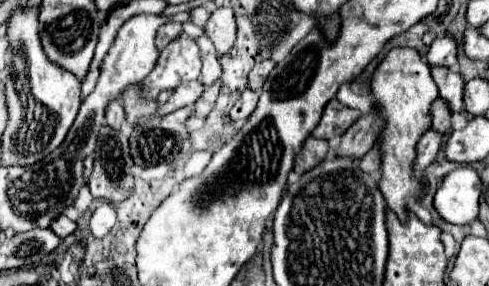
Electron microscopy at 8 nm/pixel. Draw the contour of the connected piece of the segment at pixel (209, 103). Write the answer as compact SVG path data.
M215 82L215 84L211 84L211 86L203 92L203 96L195 102L195 116L207 118L207 114L209 114L209 112L213 110L213 106L215 106L215 100L217 100L217 96L219 96L219 88L221 88L221 84Z

